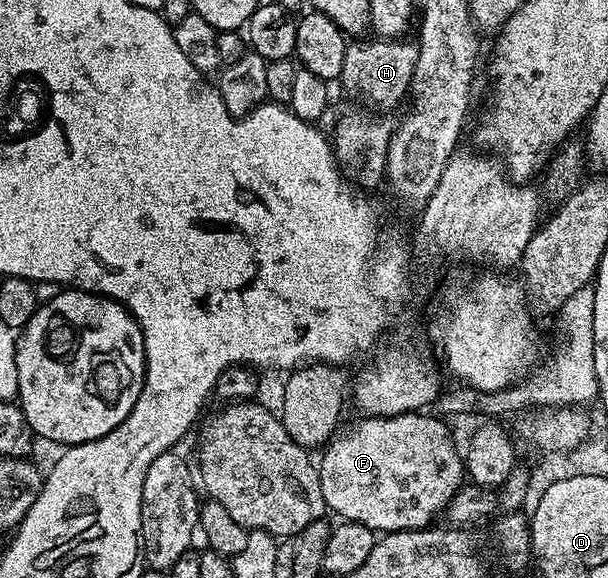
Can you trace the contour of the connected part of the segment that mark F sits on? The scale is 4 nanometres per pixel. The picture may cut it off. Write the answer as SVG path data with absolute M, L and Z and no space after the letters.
M418 411L400 416L369 416L348 432L331 436L322 449L323 457L318 457L317 467L321 494L332 513L335 511L344 521L357 522L376 534L386 534L428 527L434 521L431 519L446 509L465 484L465 460L450 430L439 421L442 419L435 414L423 415L427 414Z

